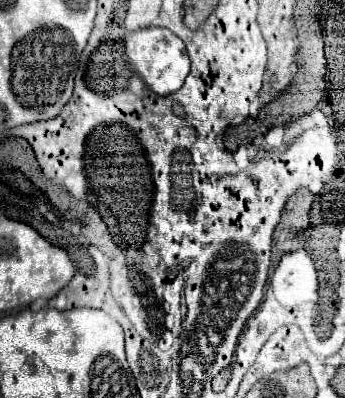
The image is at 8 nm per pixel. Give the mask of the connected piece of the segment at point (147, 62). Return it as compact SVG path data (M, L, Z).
M153 26L153 28L143 28L137 32L125 34L125 54L127 54L127 60L133 64L135 72L145 80L145 84L161 96L179 90L183 86L183 80L189 74L189 56L187 56L185 44L179 36L175 36L167 28Z

